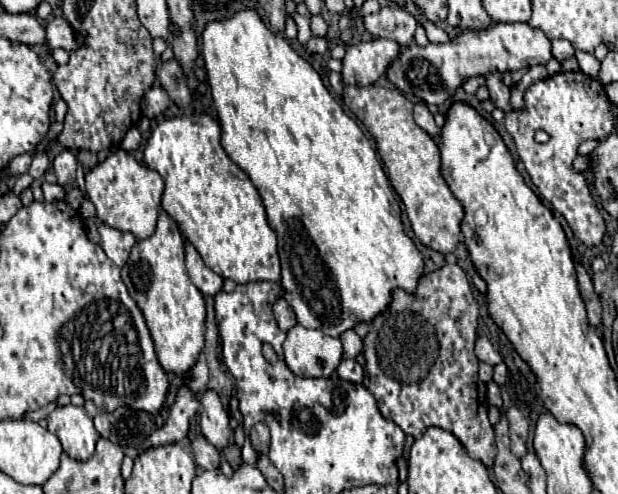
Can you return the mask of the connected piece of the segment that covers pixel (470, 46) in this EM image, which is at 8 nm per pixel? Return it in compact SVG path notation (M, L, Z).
M493 23L483 31L463 31L449 43L429 43L427 47L411 43L407 49L403 47L389 65L387 77L405 95L413 93L429 105L443 105L471 77L519 71L525 63L545 65L551 57L551 43L543 31L531 29L527 23Z

